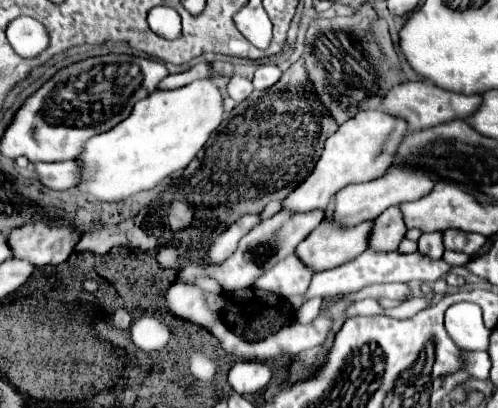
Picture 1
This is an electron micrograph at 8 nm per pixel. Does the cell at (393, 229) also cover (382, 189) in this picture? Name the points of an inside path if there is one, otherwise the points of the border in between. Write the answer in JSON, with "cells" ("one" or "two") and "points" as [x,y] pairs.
{"cells":"two","points":[[373,221],[382,212],[384,212],[384,210],[387,210],[389,207],[399,206]]}

